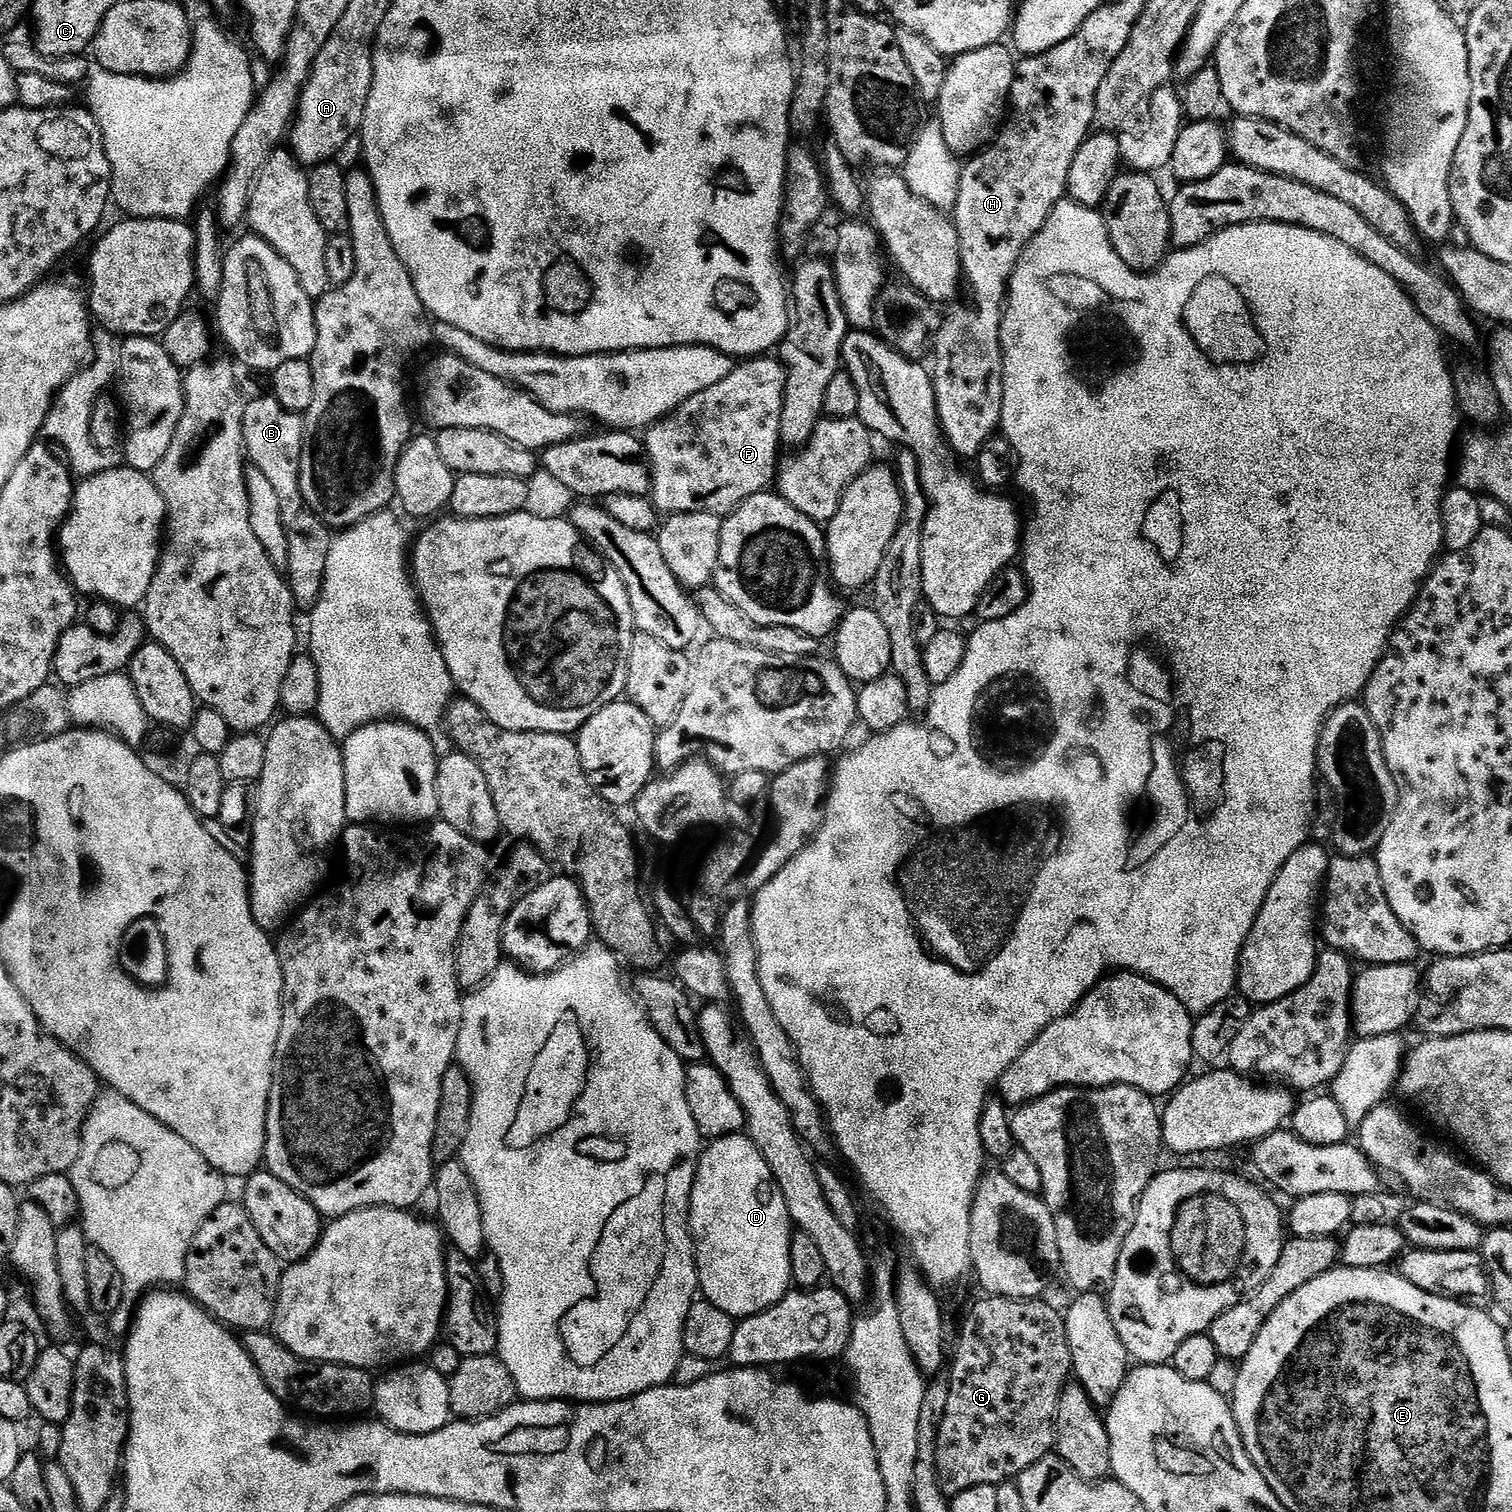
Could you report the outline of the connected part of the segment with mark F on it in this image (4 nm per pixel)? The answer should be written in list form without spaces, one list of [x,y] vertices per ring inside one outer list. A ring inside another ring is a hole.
[[[748,358],[737,363],[722,382],[686,398],[668,416],[663,416],[643,433],[644,450],[652,465],[650,499],[661,513],[709,512],[723,517],[746,498],[765,491],[778,471],[776,448],[781,447],[780,419],[786,390],[784,365],[776,358]]]

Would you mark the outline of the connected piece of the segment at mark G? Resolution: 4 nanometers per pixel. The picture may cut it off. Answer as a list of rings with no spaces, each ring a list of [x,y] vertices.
[[[985,1295],[968,1312],[968,1317],[960,1324],[960,1333],[956,1336],[956,1349],[950,1352],[950,1368],[947,1373],[950,1386],[950,1399],[946,1401],[946,1415],[942,1418],[942,1426],[938,1430],[938,1450],[936,1451],[936,1469],[938,1470],[938,1482],[944,1495],[951,1498],[962,1494],[962,1490],[970,1490],[970,1486],[986,1486],[987,1484],[1000,1484],[1004,1480],[1016,1480],[1020,1473],[1026,1471],[1034,1462],[1046,1458],[1056,1447],[1056,1411],[1058,1410],[1058,1398],[1062,1390],[1073,1375],[1072,1355],[1070,1354],[1070,1342],[1066,1338],[1066,1326],[1061,1309],[1051,1308],[1047,1299],[1015,1300],[1005,1296]]]

